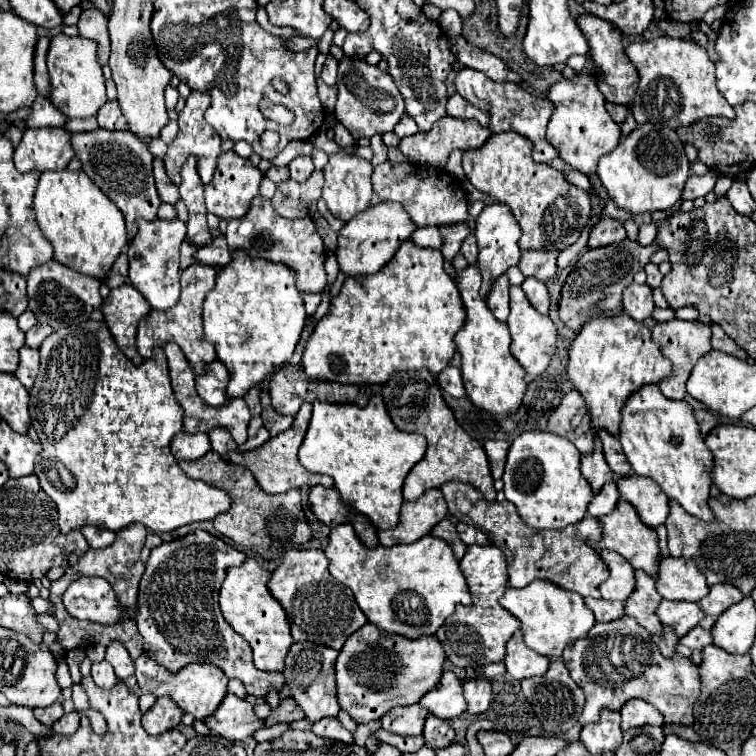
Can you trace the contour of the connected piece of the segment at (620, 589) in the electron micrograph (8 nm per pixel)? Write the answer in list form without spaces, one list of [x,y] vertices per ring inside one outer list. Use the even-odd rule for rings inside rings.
[[[599,550],[601,560],[609,568],[609,578],[599,586],[599,592],[605,600],[625,600],[635,590],[635,576],[633,568],[623,556],[615,554],[613,550]]]

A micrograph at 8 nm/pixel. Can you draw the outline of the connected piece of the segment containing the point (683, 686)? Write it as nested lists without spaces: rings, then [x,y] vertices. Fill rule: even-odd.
[[[623,616],[607,624],[597,622],[583,640],[577,640],[563,652],[563,662],[569,670],[569,676],[585,694],[585,706],[579,718],[581,726],[597,722],[601,708],[621,710],[621,706],[631,698],[641,698],[653,704],[663,714],[665,724],[693,724],[691,706],[699,696],[699,668],[693,666],[689,658],[679,654],[673,658],[663,658],[651,640],[651,634],[643,630],[635,618]],[[609,636],[615,638],[611,652],[607,652]]]

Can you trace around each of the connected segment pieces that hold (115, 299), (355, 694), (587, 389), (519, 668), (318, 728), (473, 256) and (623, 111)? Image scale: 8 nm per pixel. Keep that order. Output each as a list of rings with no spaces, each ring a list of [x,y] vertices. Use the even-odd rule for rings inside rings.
[[[123,284],[119,288],[113,288],[101,306],[101,312],[105,316],[105,324],[111,330],[117,346],[135,364],[143,362],[141,354],[135,348],[137,324],[143,316],[149,314],[149,310],[151,310],[151,304],[131,284]]]
[[[365,624],[347,638],[335,662],[337,702],[357,724],[381,720],[391,708],[417,704],[427,690],[437,686],[443,674],[443,662],[445,654],[435,636],[407,640]]]
[[[623,310],[613,318],[597,318],[587,322],[569,348],[567,374],[573,386],[585,398],[591,416],[593,432],[607,430],[609,434],[619,434],[621,408],[627,398],[647,384],[659,384],[669,378],[671,362],[661,354],[659,346],[651,338],[651,330],[641,322],[631,320]]]
[[[517,630],[511,636],[511,640],[507,642],[507,652],[505,652],[503,664],[515,680],[525,680],[525,678],[545,674],[549,668],[549,660],[545,656],[541,656],[525,646],[521,630]]]
[[[323,718],[323,720],[315,722],[311,730],[321,738],[329,738],[329,740],[345,742],[345,744],[353,742],[353,736],[343,728],[343,724],[337,718]]]
[[[469,234],[469,236],[463,240],[461,254],[467,258],[469,264],[475,264],[475,262],[477,262],[477,244],[475,244],[475,236],[473,236],[473,234]]]
[[[607,102],[605,108],[607,108],[607,112],[611,114],[611,118],[613,118],[617,124],[621,124],[621,122],[625,120],[625,116],[627,116],[627,108],[621,106],[621,104],[611,104],[611,102]]]

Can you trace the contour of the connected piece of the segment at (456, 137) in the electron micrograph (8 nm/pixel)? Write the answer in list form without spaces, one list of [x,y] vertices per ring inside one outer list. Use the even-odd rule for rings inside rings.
[[[445,116],[439,122],[435,122],[435,126],[429,132],[417,132],[413,136],[401,138],[399,148],[403,152],[405,158],[413,158],[413,162],[423,164],[423,166],[433,166],[433,168],[445,168],[447,158],[453,150],[469,150],[469,148],[479,148],[487,142],[487,138],[491,136],[489,128],[479,126],[473,120],[459,120],[453,116]]]

